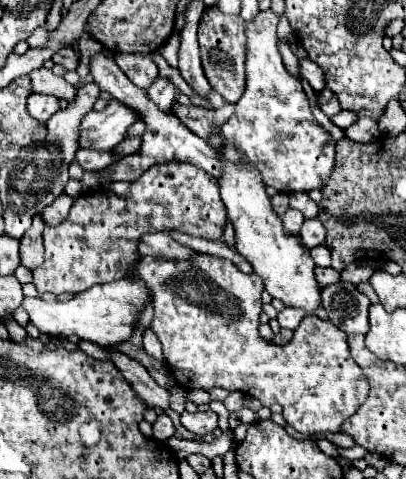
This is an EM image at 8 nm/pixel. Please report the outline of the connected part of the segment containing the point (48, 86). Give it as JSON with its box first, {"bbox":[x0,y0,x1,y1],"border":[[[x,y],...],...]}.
{"bbox":[30,68,76,102],"border":[[[40,68],[40,70],[32,70],[30,74],[30,82],[32,82],[32,92],[42,92],[42,94],[52,94],[56,98],[66,98],[68,102],[74,98],[76,88],[70,86],[68,82],[64,82],[64,78],[54,76],[52,70]]]}

